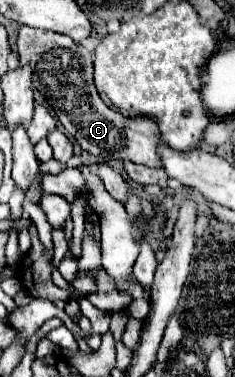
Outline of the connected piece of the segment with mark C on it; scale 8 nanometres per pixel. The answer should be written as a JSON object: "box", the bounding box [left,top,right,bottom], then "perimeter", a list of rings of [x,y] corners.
{"box":[18,25,164,167],"perimeter":[[[22,25],[18,33],[18,55],[20,65],[28,65],[34,71],[34,89],[46,97],[66,133],[72,135],[84,151],[112,161],[132,161],[146,167],[162,167],[158,147],[164,145],[164,141],[158,133],[158,125],[146,117],[124,117],[100,99],[92,79],[92,53],[88,49],[80,47],[80,43],[66,35]]]}

